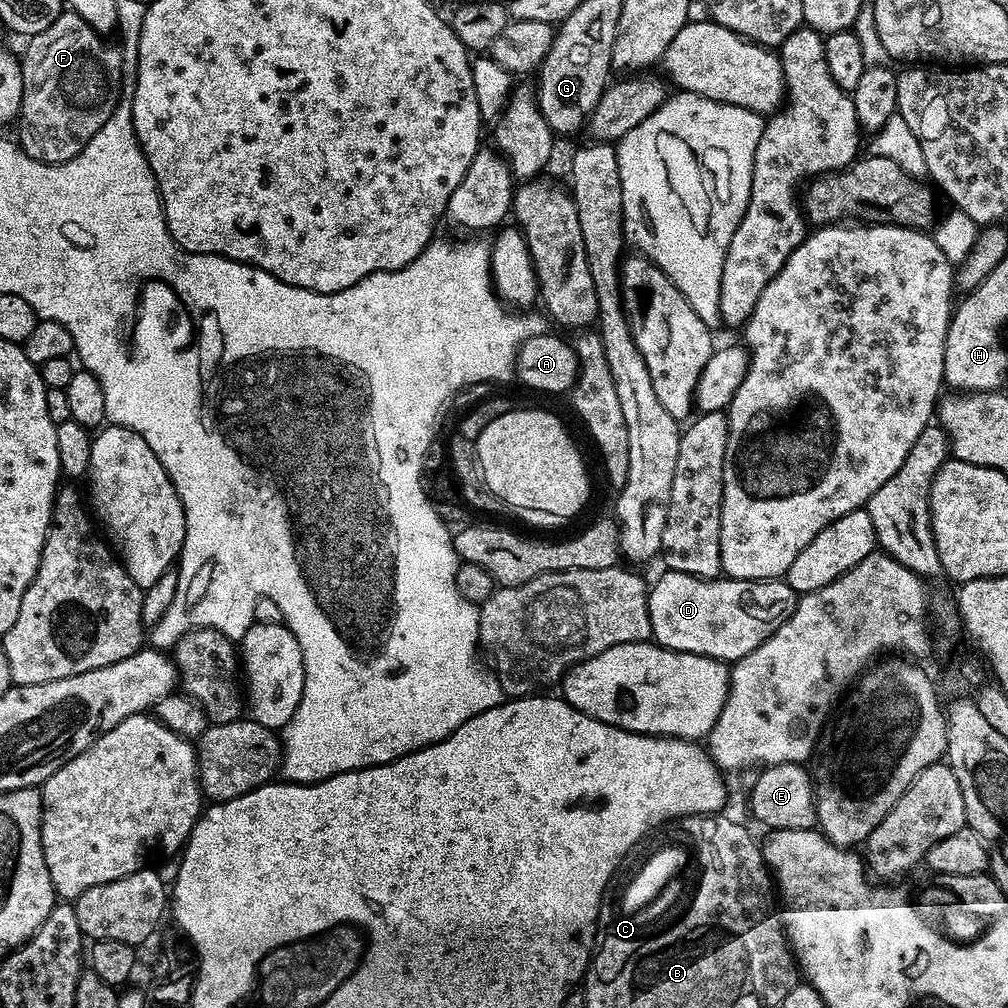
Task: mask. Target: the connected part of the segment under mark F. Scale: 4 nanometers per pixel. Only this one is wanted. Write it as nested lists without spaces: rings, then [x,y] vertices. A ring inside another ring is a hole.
[[[61,11],[60,16],[46,30],[31,37],[20,60],[22,70],[22,106],[18,117],[18,143],[31,160],[43,164],[61,164],[74,158],[102,130],[106,118],[114,114],[120,94],[120,49],[104,44],[105,37],[90,27],[76,12]]]

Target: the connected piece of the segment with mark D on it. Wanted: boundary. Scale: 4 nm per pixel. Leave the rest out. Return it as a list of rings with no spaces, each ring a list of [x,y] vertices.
[[[664,570],[661,573],[656,581],[651,581],[648,590],[652,640],[675,652],[735,662],[762,646],[796,609],[797,592],[780,578],[703,580],[681,572]]]

